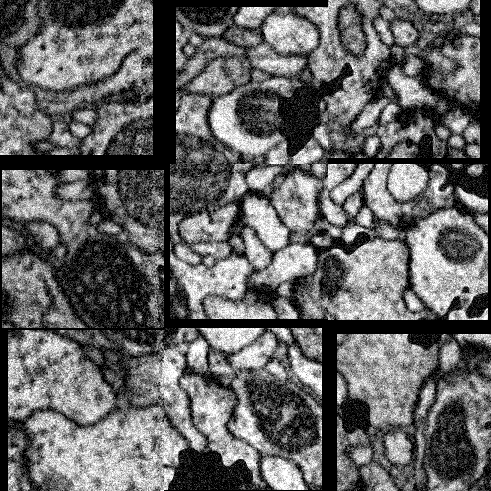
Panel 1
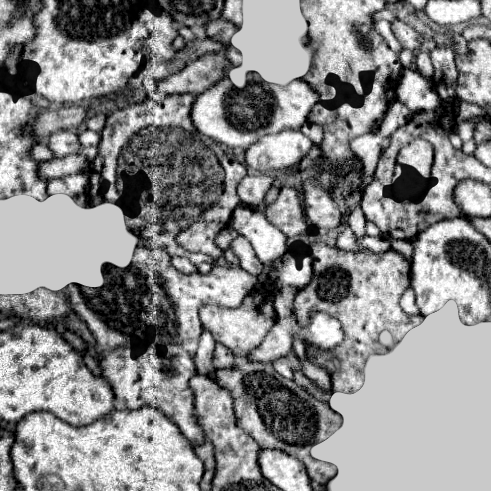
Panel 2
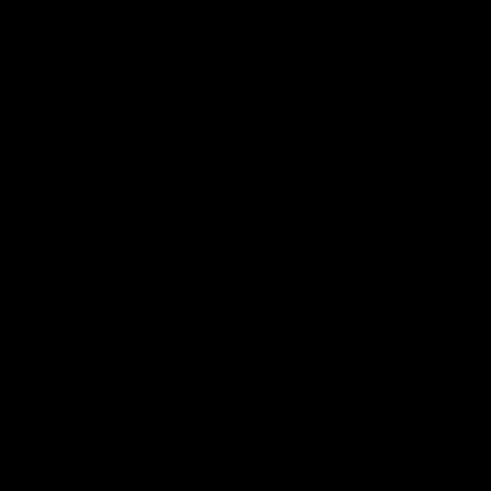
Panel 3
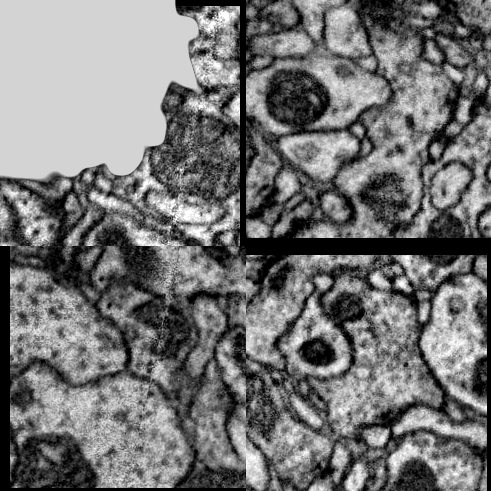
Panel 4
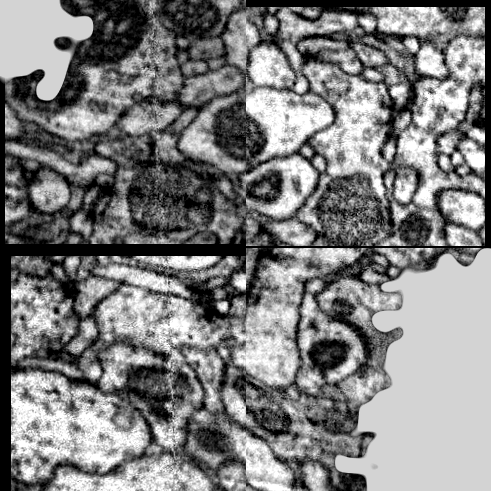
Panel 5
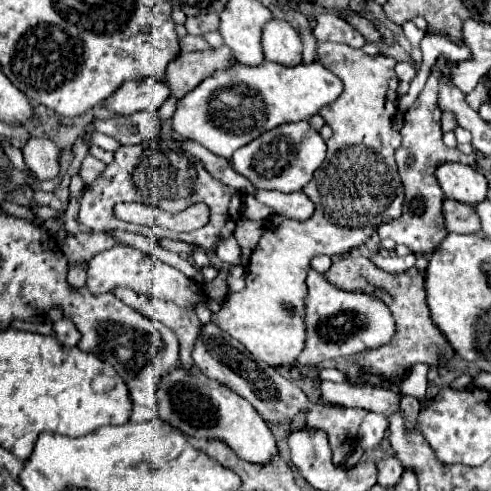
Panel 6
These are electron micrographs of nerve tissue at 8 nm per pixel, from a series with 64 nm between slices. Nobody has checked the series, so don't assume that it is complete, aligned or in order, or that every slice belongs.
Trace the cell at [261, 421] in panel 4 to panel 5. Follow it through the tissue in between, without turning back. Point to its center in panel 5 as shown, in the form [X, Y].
[267, 413]

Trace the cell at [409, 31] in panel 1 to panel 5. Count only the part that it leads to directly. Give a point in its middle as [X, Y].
[371, 58]

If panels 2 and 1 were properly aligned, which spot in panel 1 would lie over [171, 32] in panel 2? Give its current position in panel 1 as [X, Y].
[182, 38]

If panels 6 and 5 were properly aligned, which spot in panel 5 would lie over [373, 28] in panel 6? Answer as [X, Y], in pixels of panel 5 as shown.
[364, 53]

